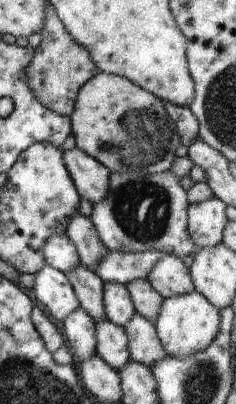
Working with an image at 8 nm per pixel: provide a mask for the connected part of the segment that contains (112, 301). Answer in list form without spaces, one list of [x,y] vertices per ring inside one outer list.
[[[103,282],[103,302],[107,319],[116,326],[126,326],[136,314],[126,285],[117,282]]]

